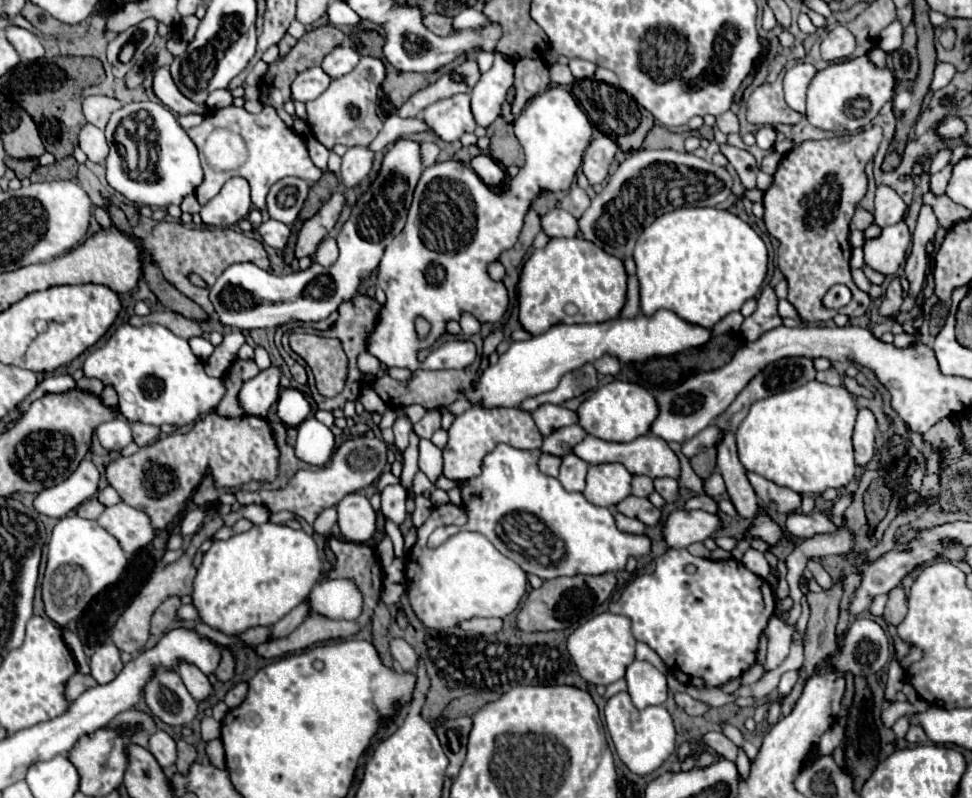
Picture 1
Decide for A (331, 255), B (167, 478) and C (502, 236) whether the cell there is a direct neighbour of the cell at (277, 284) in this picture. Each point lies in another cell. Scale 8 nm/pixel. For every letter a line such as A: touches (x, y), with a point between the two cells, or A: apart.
A: touches (336, 258)
B: apart
C: touches (405, 221)

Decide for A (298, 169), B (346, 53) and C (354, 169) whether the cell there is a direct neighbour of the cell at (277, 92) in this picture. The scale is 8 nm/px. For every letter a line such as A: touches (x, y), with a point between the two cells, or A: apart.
A: touches (270, 105)
B: touches (331, 51)
C: apart

